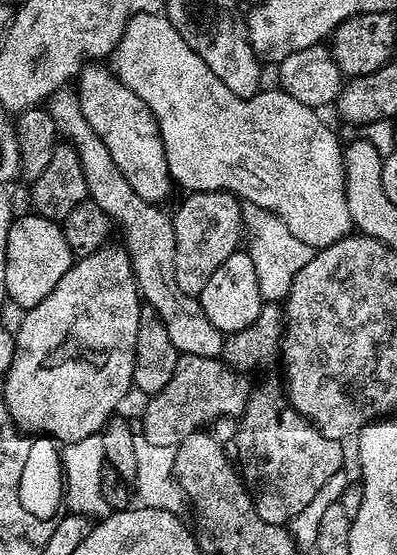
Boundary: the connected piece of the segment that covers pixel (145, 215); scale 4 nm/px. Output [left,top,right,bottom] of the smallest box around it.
[48,89,224,357]

